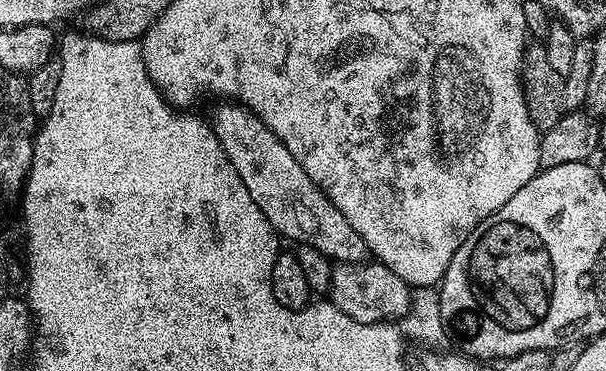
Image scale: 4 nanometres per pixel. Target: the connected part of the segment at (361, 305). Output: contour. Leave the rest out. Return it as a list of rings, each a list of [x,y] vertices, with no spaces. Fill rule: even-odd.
[[[379,262],[337,263],[332,269],[327,295],[330,297],[330,303],[338,306],[338,310],[342,310],[342,314],[354,318],[354,322],[363,324],[399,321],[407,316],[413,298],[409,284]]]

